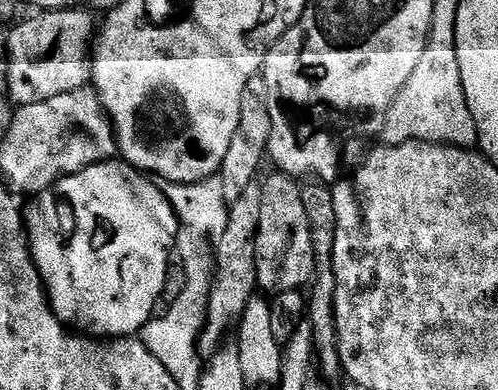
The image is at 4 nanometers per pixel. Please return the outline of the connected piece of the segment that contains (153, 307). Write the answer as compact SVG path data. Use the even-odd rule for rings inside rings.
M121 160L97 162L86 170L61 179L59 190L65 193L66 203L49 198L53 196L45 196L30 201L33 203L27 206L25 214L29 247L45 285L45 293L49 296L49 306L66 327L98 340L140 335L141 329L155 317L177 245L177 214L173 205L165 199L164 189L141 172L132 175L132 182L125 175L125 170L126 163ZM68 210L73 219L65 226L61 217Z

